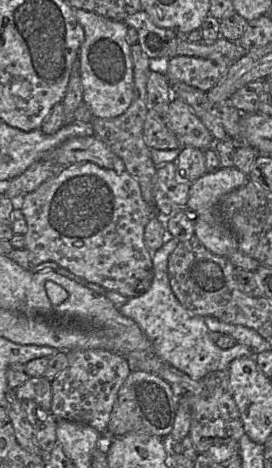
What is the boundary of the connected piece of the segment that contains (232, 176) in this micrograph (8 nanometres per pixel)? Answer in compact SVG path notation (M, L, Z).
M231 167L220 168L214 173L206 172L190 185L186 208L193 216L194 235L211 253L217 256L228 256L238 251L237 239L219 213L219 202L224 195L242 187L247 181L246 174L236 167Z

